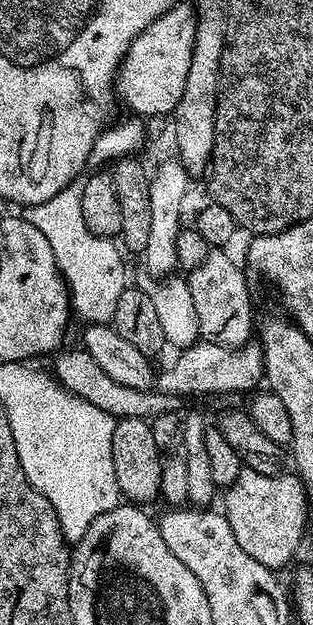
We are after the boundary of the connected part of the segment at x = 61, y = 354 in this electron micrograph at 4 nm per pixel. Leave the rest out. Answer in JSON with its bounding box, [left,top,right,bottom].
[52,348,180,420]

